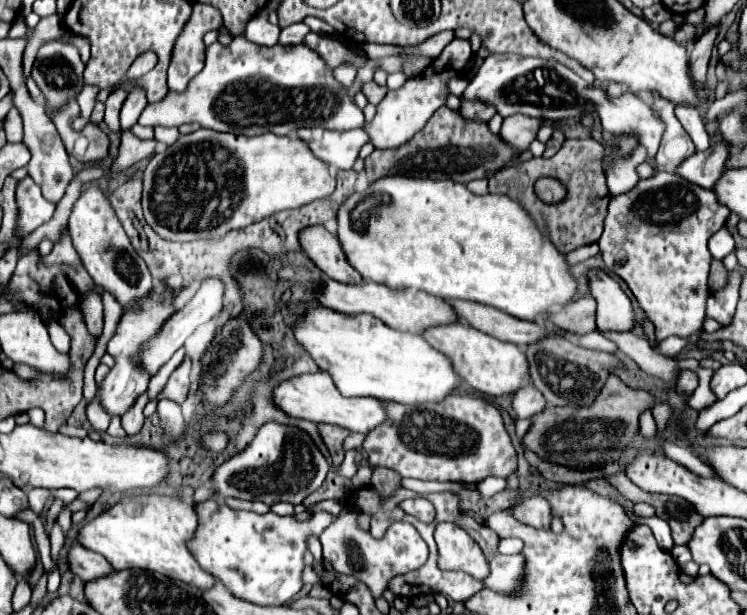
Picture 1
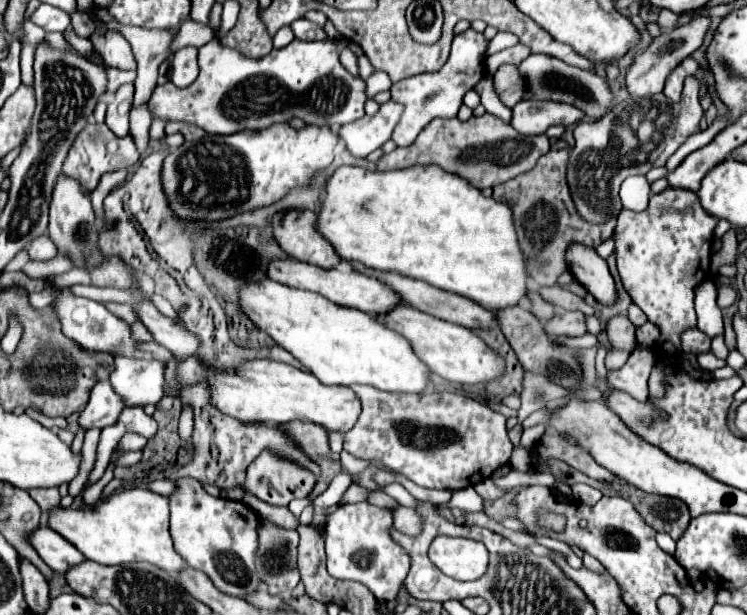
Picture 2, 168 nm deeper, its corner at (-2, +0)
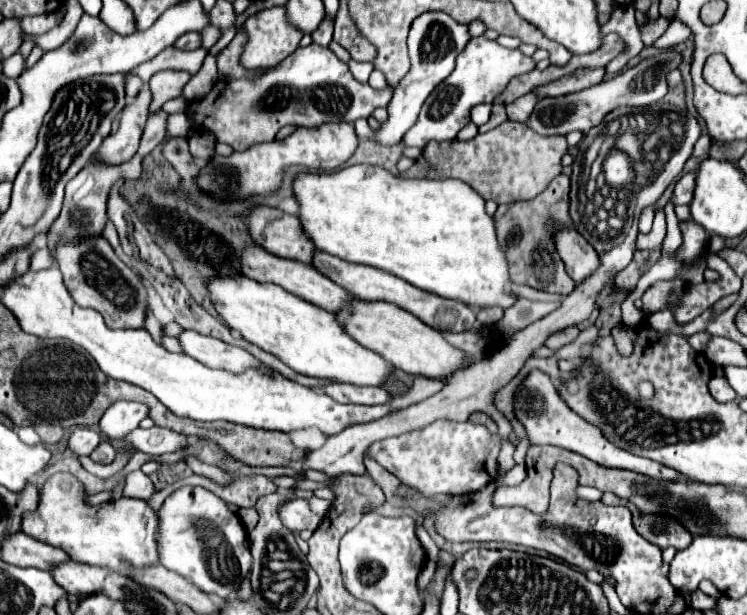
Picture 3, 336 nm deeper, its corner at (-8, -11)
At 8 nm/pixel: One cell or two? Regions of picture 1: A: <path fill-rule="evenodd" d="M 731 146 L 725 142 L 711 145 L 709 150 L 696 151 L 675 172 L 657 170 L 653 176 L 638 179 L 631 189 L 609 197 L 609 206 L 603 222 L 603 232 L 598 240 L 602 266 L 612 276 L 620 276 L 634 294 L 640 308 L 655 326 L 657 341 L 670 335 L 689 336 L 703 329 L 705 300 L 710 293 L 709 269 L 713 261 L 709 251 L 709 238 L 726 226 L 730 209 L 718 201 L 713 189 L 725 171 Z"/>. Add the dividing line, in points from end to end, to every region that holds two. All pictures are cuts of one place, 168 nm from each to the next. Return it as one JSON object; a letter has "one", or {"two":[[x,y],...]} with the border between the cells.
{"A":{"two":[[675,172],[691,183],[712,189]]}}

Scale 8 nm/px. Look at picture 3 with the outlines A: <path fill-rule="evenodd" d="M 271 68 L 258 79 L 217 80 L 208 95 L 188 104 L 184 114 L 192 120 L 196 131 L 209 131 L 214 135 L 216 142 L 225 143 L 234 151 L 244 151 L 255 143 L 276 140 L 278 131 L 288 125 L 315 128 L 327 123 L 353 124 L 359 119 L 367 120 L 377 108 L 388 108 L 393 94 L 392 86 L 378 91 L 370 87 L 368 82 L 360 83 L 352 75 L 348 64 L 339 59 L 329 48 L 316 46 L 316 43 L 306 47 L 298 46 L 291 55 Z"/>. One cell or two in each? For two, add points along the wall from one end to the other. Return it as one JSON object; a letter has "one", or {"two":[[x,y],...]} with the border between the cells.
{"A":"one"}

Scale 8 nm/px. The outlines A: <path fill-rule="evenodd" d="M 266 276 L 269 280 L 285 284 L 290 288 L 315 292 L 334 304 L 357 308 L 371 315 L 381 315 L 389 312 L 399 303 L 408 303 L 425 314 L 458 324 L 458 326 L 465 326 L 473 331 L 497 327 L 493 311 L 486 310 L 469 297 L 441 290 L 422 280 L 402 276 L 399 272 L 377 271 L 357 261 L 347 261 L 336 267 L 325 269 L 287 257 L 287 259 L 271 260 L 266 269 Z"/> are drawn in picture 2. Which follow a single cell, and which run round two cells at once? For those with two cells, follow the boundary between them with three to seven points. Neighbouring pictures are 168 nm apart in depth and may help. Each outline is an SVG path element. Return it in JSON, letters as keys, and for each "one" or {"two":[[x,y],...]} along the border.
{"A":{"two":[[344,263],[356,271],[374,276],[394,291],[403,302]]}}

